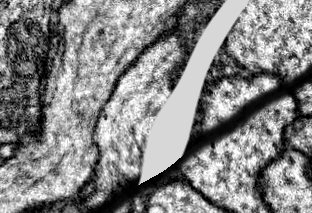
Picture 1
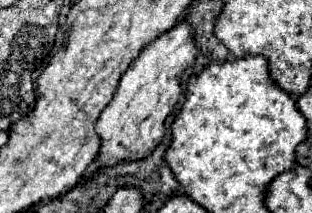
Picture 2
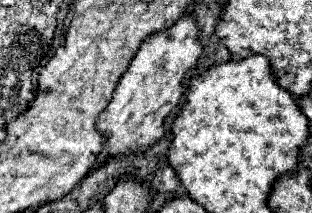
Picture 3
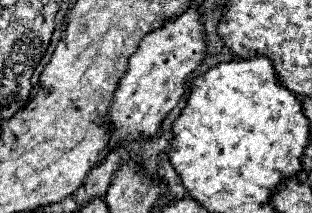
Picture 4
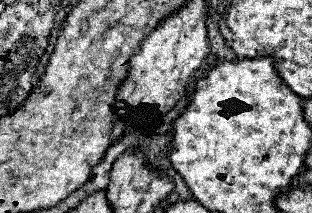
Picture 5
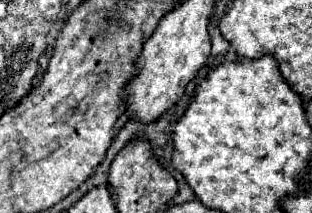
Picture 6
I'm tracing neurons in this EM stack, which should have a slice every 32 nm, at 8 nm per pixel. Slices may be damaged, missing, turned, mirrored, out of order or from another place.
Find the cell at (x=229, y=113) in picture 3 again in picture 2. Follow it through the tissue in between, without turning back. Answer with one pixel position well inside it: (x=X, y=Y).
(x=238, y=130)

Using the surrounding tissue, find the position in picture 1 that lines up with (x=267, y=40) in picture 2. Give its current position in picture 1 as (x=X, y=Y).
(x=282, y=57)

